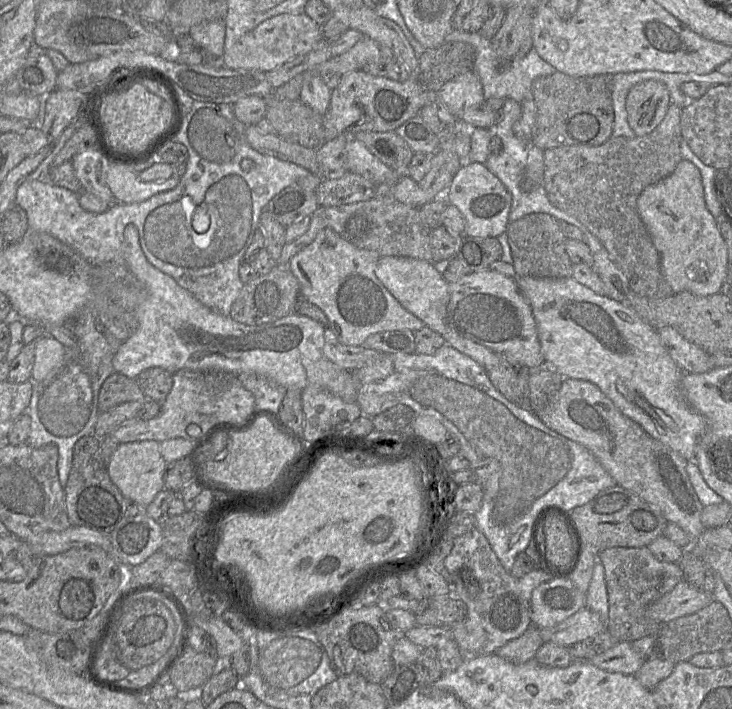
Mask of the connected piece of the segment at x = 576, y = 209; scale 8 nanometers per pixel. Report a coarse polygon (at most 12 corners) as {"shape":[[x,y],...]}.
{"shape":[[681,108],[645,136],[544,150],[542,187],[630,290],[674,293],[636,204],[682,160]]}

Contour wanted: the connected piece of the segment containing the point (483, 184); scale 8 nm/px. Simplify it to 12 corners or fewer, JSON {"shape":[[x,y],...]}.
{"shape":[[469,162],[442,195],[467,237],[507,231],[511,195],[484,164]]}

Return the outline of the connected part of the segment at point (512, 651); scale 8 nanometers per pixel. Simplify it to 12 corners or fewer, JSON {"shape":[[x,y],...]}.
{"shape":[[531,625],[493,654],[514,664],[534,658],[542,644]]}

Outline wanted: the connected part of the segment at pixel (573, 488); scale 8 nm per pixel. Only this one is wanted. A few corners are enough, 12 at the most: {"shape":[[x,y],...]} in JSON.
{"shape":[[450,345],[356,371],[459,440],[509,573],[546,510],[616,485],[586,447],[509,401]]}

